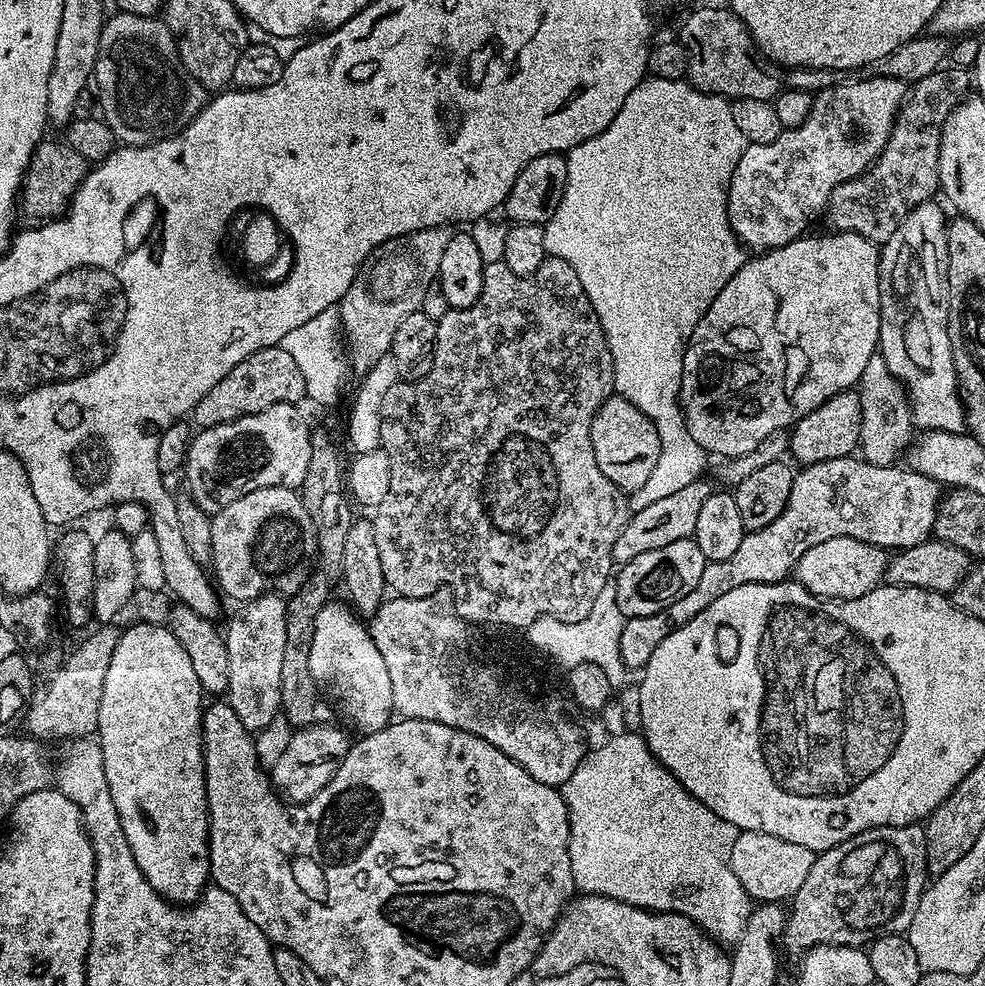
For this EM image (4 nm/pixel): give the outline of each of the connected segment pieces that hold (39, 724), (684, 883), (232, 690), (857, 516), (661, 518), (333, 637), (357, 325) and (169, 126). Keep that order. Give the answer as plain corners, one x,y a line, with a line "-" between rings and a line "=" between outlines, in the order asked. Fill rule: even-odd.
115,623
93,627
87,633
89,636
69,654
68,661
49,688
33,699
26,717
29,737
47,742
55,737
88,738
96,732
98,710
102,710
102,686
106,686
106,670
110,670
110,658
114,658
114,646
118,646
121,634
121,629
116,627
=
624,731
620,735
609,735
605,740
606,742
601,748
596,748
593,752
591,749
584,755
582,762
578,762
578,770
574,770
574,774
570,774
570,778
562,785
562,795
566,802
568,821
570,822
570,838
568,839
570,874
574,874
577,889
585,896
614,898
618,902
626,902
630,906
642,908
646,912
657,914
677,912
691,923
704,929
713,940
721,945
735,945
746,930
746,922
754,907
752,897
746,894
746,890
742,890
742,882
738,882
738,878
734,878
734,870
730,864
730,850
734,850
737,828
718,814
714,814
714,810
710,810
710,806
698,802
698,798
694,798
694,794
686,791
678,782
678,778
674,778
670,770
666,770
656,761
639,731
=
279,594
246,600
232,616
224,632
226,654
230,654
230,682
226,703
238,714
238,722
253,734
262,731
280,712
282,653
286,643
285,597
=
855,455
801,467
792,477
786,510
782,510
782,514
778,514
778,518
774,518
770,526
745,534
742,546
738,546
738,550
734,550
734,554
730,554
728,560
705,563
702,578
698,578
698,586
694,586
690,594
682,594
682,598
675,600
663,614
629,616
625,619
622,638
618,642
618,650
622,654
625,669
643,670
650,662
650,654
658,650
662,638
669,636
675,628
690,622
690,618
698,618
698,614
702,614
702,610
706,610
710,602
718,602
722,594
730,594
730,590
738,590
738,586
747,584
779,584
787,581
793,575
798,558
802,558
802,554
806,554
810,546
818,546
818,542
849,536
885,550
899,550
913,548
929,539
936,526
936,509
942,499
941,485
907,467
904,467
905,469
900,467
874,466
=
701,478
690,482
690,486
685,486
683,490
678,490
667,498
661,498
659,502
653,502
652,505
646,506
646,510
631,513
622,534
618,534
618,542
614,542
613,565
622,566
626,562
634,562
638,554
658,550
661,546
670,546
670,542
695,537
698,513
702,511
706,498
710,498
710,494
714,491
713,485
708,485
706,480
=
329,602
318,610
314,643
310,645
310,674
314,674
314,682
321,693
336,703
337,710
357,728
357,733
377,732
394,720
390,670
386,670
386,662
378,646
374,646
365,621
347,603
344,604
=
447,227
411,232
397,240
387,240
376,247
358,270
350,290
338,305
340,326
353,369
371,369
392,351
394,330
402,318
420,311
422,298
437,283
442,253
453,233
=
117,11
115,15
109,15
105,19
98,42
98,58
94,73
98,112
121,145
153,144
155,140
164,140
168,136
173,136
175,132
181,132
208,103
210,92
182,66
176,40
163,19
121,11

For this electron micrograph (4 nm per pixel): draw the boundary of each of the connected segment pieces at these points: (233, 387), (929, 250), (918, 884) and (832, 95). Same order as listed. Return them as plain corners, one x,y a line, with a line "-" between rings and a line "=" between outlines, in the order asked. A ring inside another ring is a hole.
282,347
263,348
250,358
238,362
230,374
226,374
218,386
213,386
192,408
190,420
197,429
213,428
216,424
225,424
250,414
258,414
275,404
299,405
300,399
305,398
307,383
302,378
302,370
298,370
294,358
286,354
=
936,202
917,204
915,208
909,210
904,221
898,226
898,230
894,230
894,234
890,234
888,241
880,248
880,342
878,355
884,359
886,366
897,380
904,384
905,391
908,393
908,401
912,405
912,419
917,429
961,433
965,431
964,402
958,391
954,354
948,333
948,220
=
920,824
882,826
851,836
846,842
817,855
814,866
810,866
810,874
806,874
806,882
798,886
790,901
792,912
790,908
783,939
788,940
792,948
807,950
820,944
864,946
877,936
907,933
928,879
926,838
=
874,78
823,88
813,95
812,109
802,126
784,129
774,142
749,144
742,158
738,158
738,166
734,166
728,187
730,226
745,249
769,252
771,248
781,248
805,235
811,229
808,227
825,215
832,191
842,182
868,171
880,155
892,136
892,123
909,91
909,85
894,78

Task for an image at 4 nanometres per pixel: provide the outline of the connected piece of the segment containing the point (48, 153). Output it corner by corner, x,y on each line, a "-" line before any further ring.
63,139
41,140
30,158
28,169
24,171
18,197
19,211
23,215
25,212
32,222
47,222
63,216
72,203
72,195
79,190
89,171
89,161
84,160
82,154
78,154
78,150
71,148

